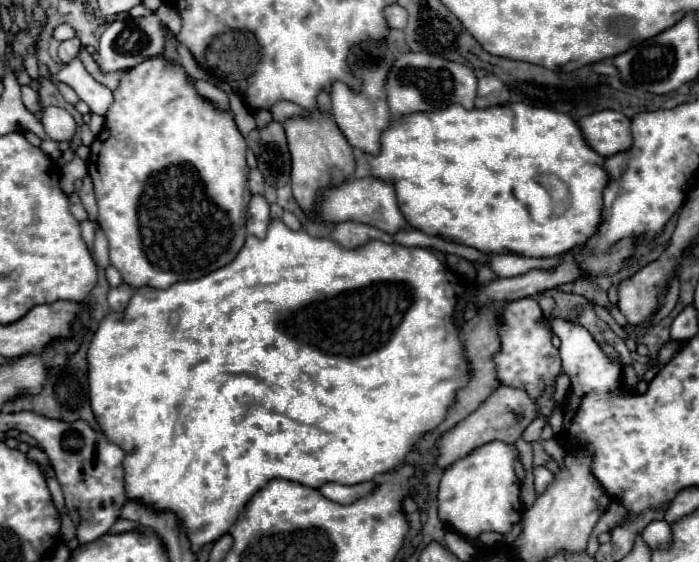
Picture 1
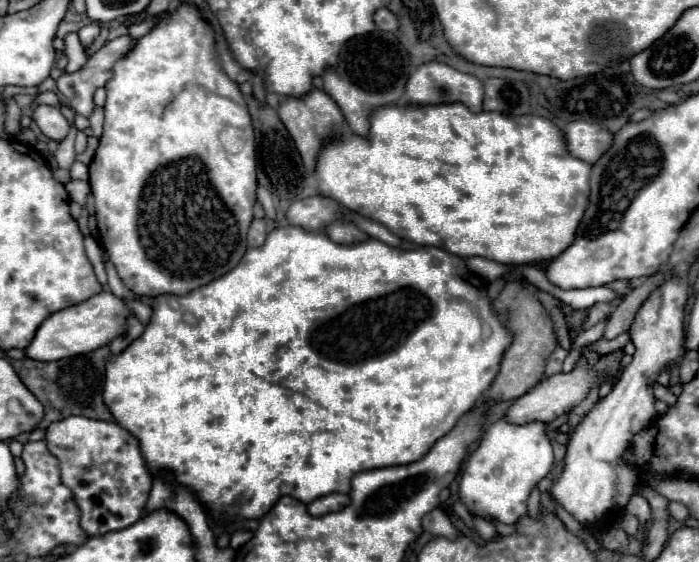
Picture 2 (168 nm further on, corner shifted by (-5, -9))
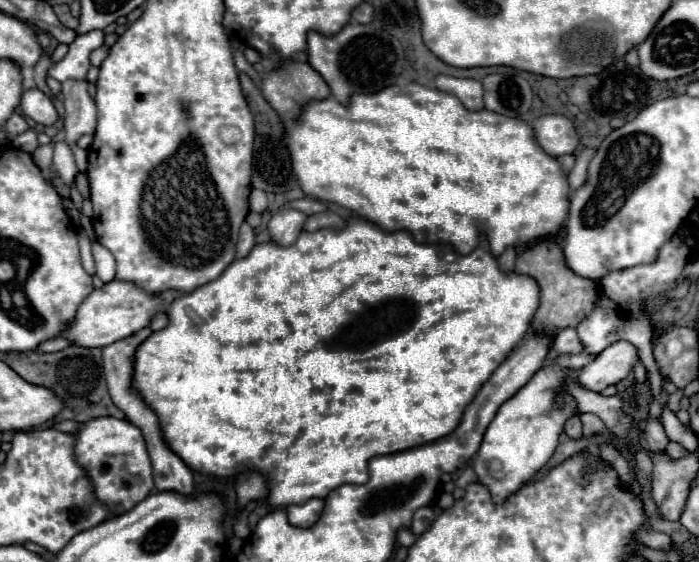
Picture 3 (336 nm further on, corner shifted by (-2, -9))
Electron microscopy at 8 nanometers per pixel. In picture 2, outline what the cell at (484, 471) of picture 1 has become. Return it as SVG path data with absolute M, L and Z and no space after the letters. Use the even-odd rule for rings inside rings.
M500 418L486 430L480 446L468 458L460 480L460 500L466 508L480 516L500 518L504 524L514 524L526 514L526 502L532 488L550 472L554 464L552 444L544 422L510 424Z

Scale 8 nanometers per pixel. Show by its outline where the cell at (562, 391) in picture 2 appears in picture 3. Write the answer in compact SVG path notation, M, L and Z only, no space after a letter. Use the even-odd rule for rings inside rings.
M625 340L613 342L597 358L593 358L579 370L577 382L587 390L601 392L609 384L617 384L623 378L627 378L635 360L637 360L637 350L631 342Z

